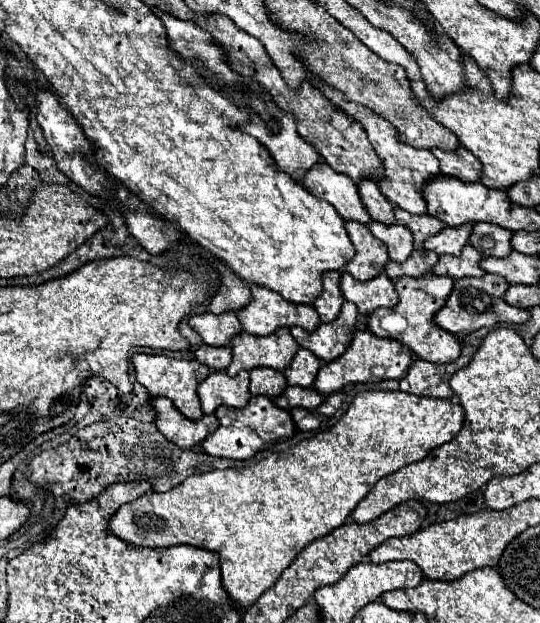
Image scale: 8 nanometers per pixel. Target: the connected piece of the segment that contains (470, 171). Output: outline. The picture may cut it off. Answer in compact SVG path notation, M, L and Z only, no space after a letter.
M459 147L453 153L447 153L447 151L441 151L441 149L433 149L433 155L439 159L441 173L445 173L445 175L451 175L451 177L457 177L457 179L469 181L469 183L475 183L475 181L481 179L483 165L465 147Z

